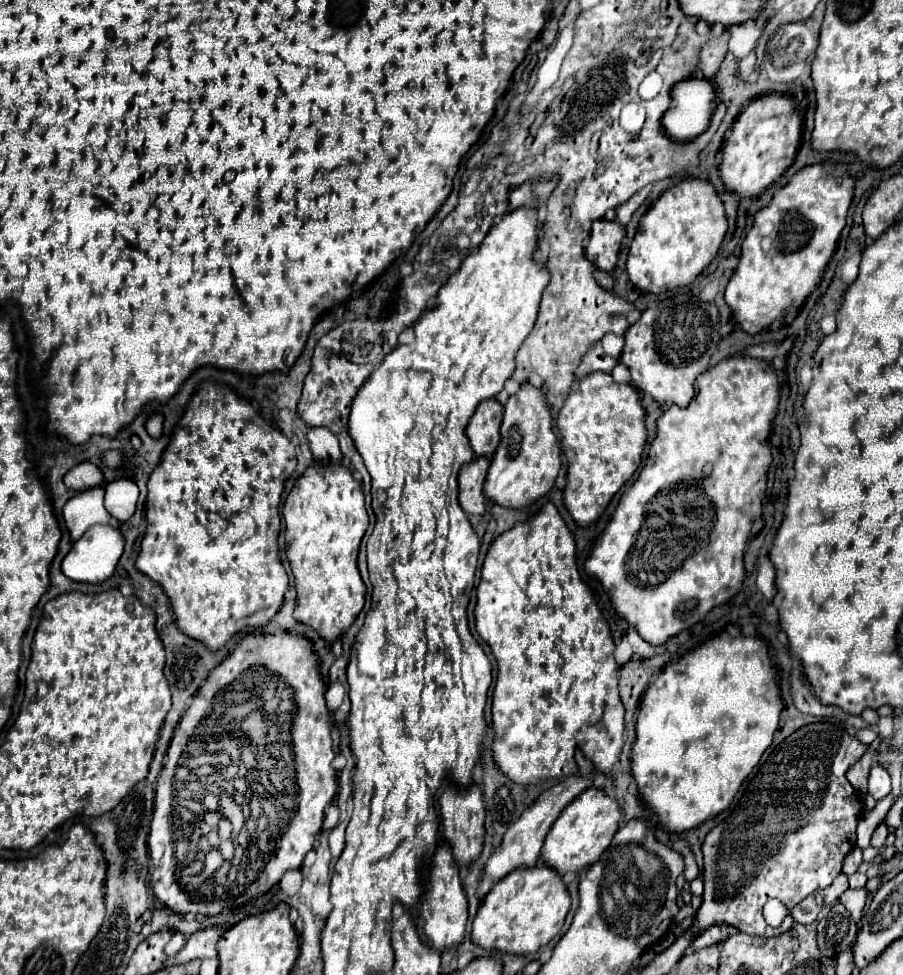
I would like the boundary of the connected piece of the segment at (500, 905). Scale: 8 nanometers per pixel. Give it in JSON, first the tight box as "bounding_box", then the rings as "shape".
{"bounding_box":[472,863,570,953],"shape":[[[540,863],[536,867],[520,867],[496,881],[490,893],[482,899],[472,925],[472,941],[484,949],[508,953],[534,953],[546,945],[564,925],[570,911],[570,895],[562,875],[556,869]]]}

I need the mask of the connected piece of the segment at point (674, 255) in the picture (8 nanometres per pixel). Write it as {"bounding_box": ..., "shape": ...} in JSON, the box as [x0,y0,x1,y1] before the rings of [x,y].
{"bounding_box":[626,179,726,293],"shape":[[[682,179],[676,187],[664,191],[640,219],[626,263],[630,281],[646,293],[690,285],[716,257],[726,229],[724,203],[714,185],[704,179]]]}

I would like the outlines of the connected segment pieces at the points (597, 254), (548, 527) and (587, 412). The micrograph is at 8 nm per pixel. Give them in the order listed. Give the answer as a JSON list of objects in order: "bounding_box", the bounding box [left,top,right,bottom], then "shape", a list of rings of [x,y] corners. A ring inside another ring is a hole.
[{"bounding_box":[584,219,626,271],"shape":[[[606,219],[594,221],[588,247],[584,249],[586,259],[602,271],[614,269],[618,261],[620,241],[624,239],[624,235],[626,229],[616,221],[606,221]]]},{"bounding_box":[476,501,624,783],"shape":[[[548,501],[538,513],[534,513],[532,517],[528,517],[526,521],[516,523],[512,529],[504,531],[500,537],[494,539],[494,543],[488,549],[488,555],[484,559],[482,565],[482,579],[480,585],[476,589],[476,631],[478,635],[490,645],[496,661],[498,661],[498,681],[492,693],[492,723],[494,723],[494,743],[492,743],[492,753],[494,753],[494,761],[498,761],[496,765],[500,767],[500,771],[504,771],[508,775],[508,779],[516,781],[516,783],[538,783],[540,779],[550,779],[550,777],[566,777],[570,773],[576,773],[576,763],[574,763],[574,749],[578,747],[596,767],[598,773],[610,775],[614,765],[618,763],[622,745],[624,745],[624,705],[620,701],[618,695],[618,671],[620,665],[614,659],[614,639],[612,639],[612,631],[606,623],[606,619],[602,617],[590,587],[582,581],[582,577],[578,575],[578,567],[576,567],[576,541],[574,535],[570,533],[570,529],[566,527],[564,519],[560,517],[558,509],[554,507],[552,501]]]},{"bounding_box":[556,373,646,527],"shape":[[[608,373],[584,377],[578,389],[570,391],[556,425],[562,433],[562,447],[568,459],[568,483],[564,505],[580,527],[596,521],[618,489],[634,475],[646,445],[646,411],[638,391],[628,383],[616,383]]]}]

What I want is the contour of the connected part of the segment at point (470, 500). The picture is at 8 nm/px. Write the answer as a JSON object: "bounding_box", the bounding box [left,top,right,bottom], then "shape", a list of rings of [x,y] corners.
{"bounding_box":[458,457,490,515],"shape":[[[478,457],[460,471],[458,501],[464,513],[468,515],[484,515],[488,509],[488,497],[484,495],[484,481],[488,469],[490,469],[490,459]]]}

